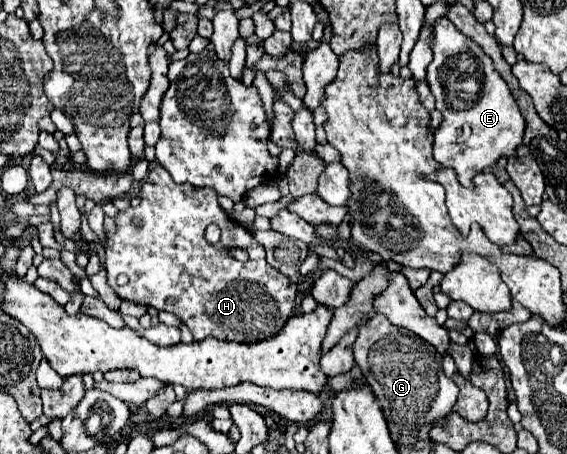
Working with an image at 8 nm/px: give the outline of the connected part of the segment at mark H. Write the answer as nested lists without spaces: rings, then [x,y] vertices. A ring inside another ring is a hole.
[[[155,165],[155,169],[151,169],[143,181],[143,197],[139,205],[121,211],[115,219],[117,231],[107,235],[107,283],[121,299],[177,315],[191,329],[195,341],[201,341],[209,335],[215,339],[237,343],[265,341],[269,337],[275,337],[293,315],[297,303],[297,287],[265,261],[265,247],[259,245],[243,225],[231,221],[217,199],[219,195],[213,193],[213,189],[177,185],[161,165]],[[133,219],[139,219],[141,225],[135,227]],[[209,223],[217,223],[221,227],[221,239],[217,245],[207,243],[203,235],[203,225]],[[227,247],[245,249],[249,253],[249,261],[239,263],[231,259],[229,255],[225,255]],[[119,275],[127,277],[125,285],[119,285]]]

